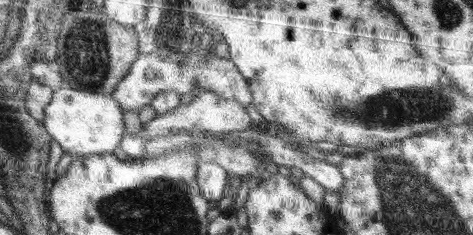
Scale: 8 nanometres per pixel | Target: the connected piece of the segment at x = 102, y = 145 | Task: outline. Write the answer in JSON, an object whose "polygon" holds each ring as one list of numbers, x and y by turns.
{"polygon":[[62,87,53,93,51,102,45,107,45,116,41,122,46,133,60,145,62,151,73,156,113,154,124,135,122,111,112,95,74,91,70,87]]}

